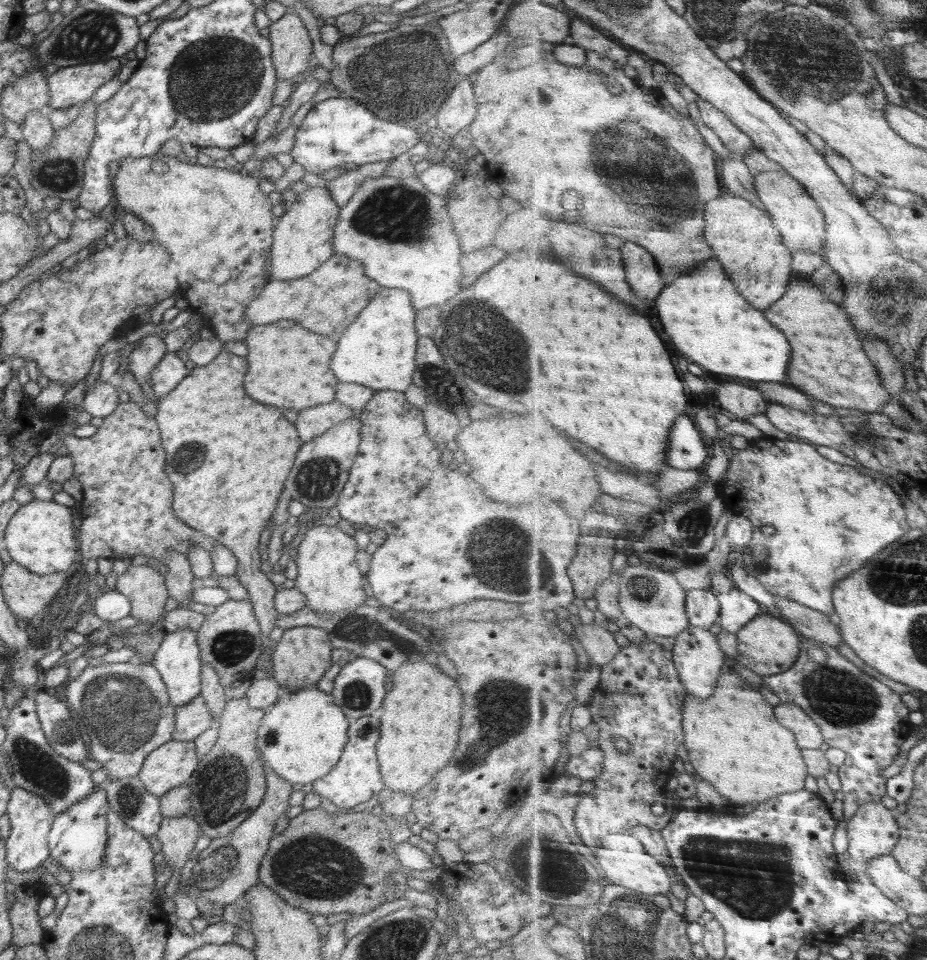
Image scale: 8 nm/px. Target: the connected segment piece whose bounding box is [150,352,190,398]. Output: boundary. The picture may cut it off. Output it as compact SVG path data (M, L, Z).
M168 353L155 366L155 371L151 372L150 384L153 393L161 398L176 388L176 385L190 372L175 353Z

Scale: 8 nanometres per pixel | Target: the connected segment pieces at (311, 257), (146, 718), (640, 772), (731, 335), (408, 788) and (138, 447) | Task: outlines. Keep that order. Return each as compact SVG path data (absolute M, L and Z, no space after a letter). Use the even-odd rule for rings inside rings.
M324 185L308 187L305 192L298 195L297 203L292 204L276 221L271 246L271 278L273 280L289 282L304 276L308 277L335 253L332 237L340 212L328 191Z
M125 661L88 665L78 678L68 679L58 692L81 724L92 761L108 772L106 781L137 776L148 754L173 739L175 706L151 664Z
M650 636L646 642L642 642L641 644L631 644L628 647L623 648L622 652L616 656L616 659L608 664L605 664L602 667L602 675L601 682L599 687L593 693L593 697L589 698L587 702L587 707L592 711L595 723L599 725L600 728L600 736L598 740L595 742L600 749L606 751L606 762L604 762L603 774L596 778L595 786L596 788L589 793L582 792L581 793L581 801L580 806L577 808L576 815L576 826L580 831L580 834L583 836L584 842L593 850L593 852L598 852L598 848L602 846L602 839L607 837L608 835L614 833L622 833L626 831L634 831L637 826L642 824L653 828L654 830L663 831L667 828L668 825L671 824L672 821L675 820L675 816L679 811L678 802L675 798L668 792L669 780L674 777L676 774L676 770L674 769L674 764L676 764L676 759L678 758L678 752L680 752L680 746L685 744L685 726L684 726L684 707L685 702L687 700L687 687L684 686L684 682L682 682L682 678L680 678L680 671L678 670L677 664L675 663L675 655L672 651L666 650L666 648L662 648L662 646L658 646L656 642ZM615 736L623 736L632 741L633 747L632 752L626 754L622 753L620 749L613 743L613 738ZM654 802L662 802L665 805L666 812L663 816L659 817L652 812L652 804Z
M717 256L703 264L700 270L667 285L655 302L678 348L708 370L712 377L788 382L788 368L792 362L792 344L788 336L780 328L774 328L766 314L738 292L738 286L728 278Z
M427 662L402 664L394 671L389 689L378 713L380 719L380 742L376 743L378 768L385 787L412 795L429 784L435 774L452 760L458 748L462 716L462 694L455 680L444 674L437 666Z
M123 402L115 409L112 416L104 418L97 427L97 431L86 438L64 433L59 440L63 444L63 451L70 456L73 462L73 476L82 486L83 498L79 514L81 526L79 533L80 554L83 558L132 558L146 556L160 558L166 562L165 554L176 551L187 556L187 552L198 545L206 549L209 554L218 543L199 530L184 524L173 513L172 481L165 471L166 453L161 445L160 431L157 428L155 417L148 417L139 404Z

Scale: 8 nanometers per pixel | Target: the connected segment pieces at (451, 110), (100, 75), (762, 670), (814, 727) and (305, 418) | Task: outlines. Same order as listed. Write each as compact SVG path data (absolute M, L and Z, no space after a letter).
M467 77L458 81L434 116L438 122L437 132L447 140L460 131L468 130L477 115L477 104L472 88Z
M111 58L106 62L66 66L47 77L50 100L48 108L68 108L88 101L109 80L119 74L122 59Z
M768 612L750 622L737 636L739 639L739 655L735 660L762 678L788 672L798 662L800 652L802 652L802 648L800 648L802 638L796 632L795 627L782 616Z
M782 702L775 710L779 721L795 731L803 750L818 750L827 743L820 725L800 705Z
M336 400L305 409L298 412L298 418L294 422L296 428L298 428L298 434L304 442L311 441L319 434L324 434L335 424L348 421L350 418L356 418L359 413L357 410L348 408L348 406L344 406Z

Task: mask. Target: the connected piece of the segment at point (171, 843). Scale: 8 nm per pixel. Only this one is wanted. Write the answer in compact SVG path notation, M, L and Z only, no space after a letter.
M191 814L179 817L164 815L156 838L162 843L161 852L171 867L180 870L185 865L200 836L200 830Z

